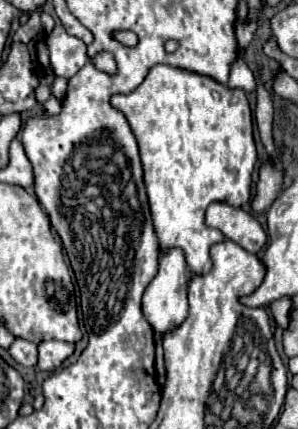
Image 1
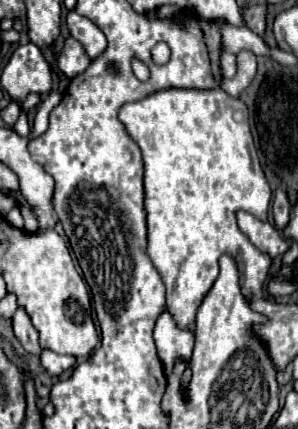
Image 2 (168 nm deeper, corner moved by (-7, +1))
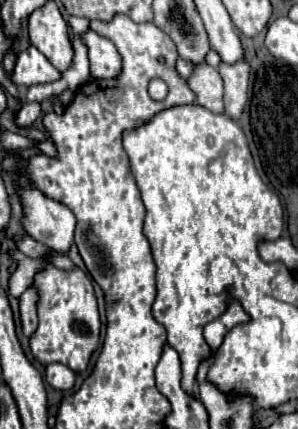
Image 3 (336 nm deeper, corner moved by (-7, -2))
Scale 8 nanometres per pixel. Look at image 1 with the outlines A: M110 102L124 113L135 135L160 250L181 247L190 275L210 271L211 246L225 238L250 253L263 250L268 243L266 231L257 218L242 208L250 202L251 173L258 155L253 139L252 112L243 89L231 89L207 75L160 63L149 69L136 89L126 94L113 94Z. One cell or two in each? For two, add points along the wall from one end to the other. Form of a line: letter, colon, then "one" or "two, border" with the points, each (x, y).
A: two, border (241, 208), (225, 201), (214, 201), (205, 210), (204, 222), (217, 228), (226, 237)

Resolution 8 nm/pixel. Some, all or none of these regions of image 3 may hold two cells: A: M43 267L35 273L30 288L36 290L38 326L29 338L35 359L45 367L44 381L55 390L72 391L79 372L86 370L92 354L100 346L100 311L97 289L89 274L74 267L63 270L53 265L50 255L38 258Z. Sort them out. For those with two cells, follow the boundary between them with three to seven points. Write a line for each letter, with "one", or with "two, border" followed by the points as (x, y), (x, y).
A: two, border (44, 365), (49, 362), (62, 362), (67, 364), (76, 374)

